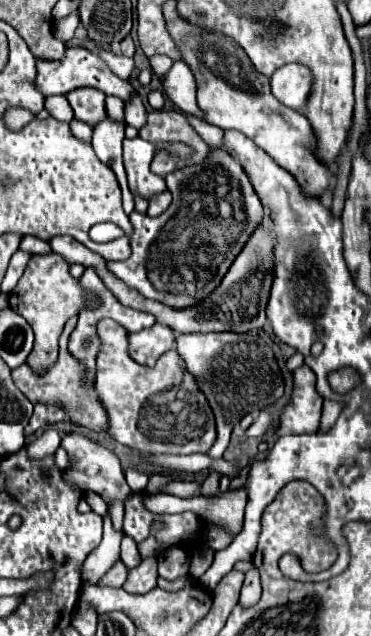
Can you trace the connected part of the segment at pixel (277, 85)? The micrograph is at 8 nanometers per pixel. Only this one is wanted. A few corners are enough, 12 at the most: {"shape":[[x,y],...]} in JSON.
{"shape":[[283,65],[271,75],[279,103],[301,111],[307,89]]}

